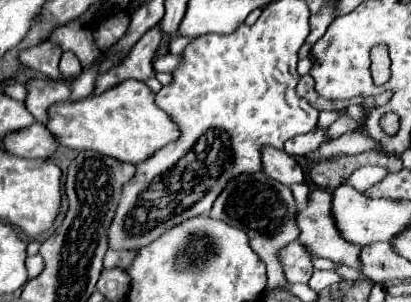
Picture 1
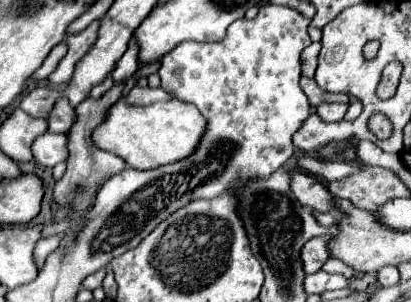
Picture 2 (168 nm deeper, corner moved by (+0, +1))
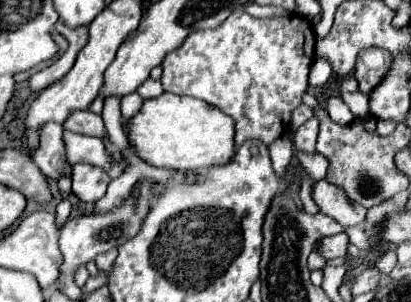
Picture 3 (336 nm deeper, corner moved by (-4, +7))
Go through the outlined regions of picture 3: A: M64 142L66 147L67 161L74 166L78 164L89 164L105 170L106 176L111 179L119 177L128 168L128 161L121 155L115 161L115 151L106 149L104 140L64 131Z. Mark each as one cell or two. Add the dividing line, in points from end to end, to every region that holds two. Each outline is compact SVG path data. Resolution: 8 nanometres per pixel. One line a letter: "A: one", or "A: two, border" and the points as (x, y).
A: one

